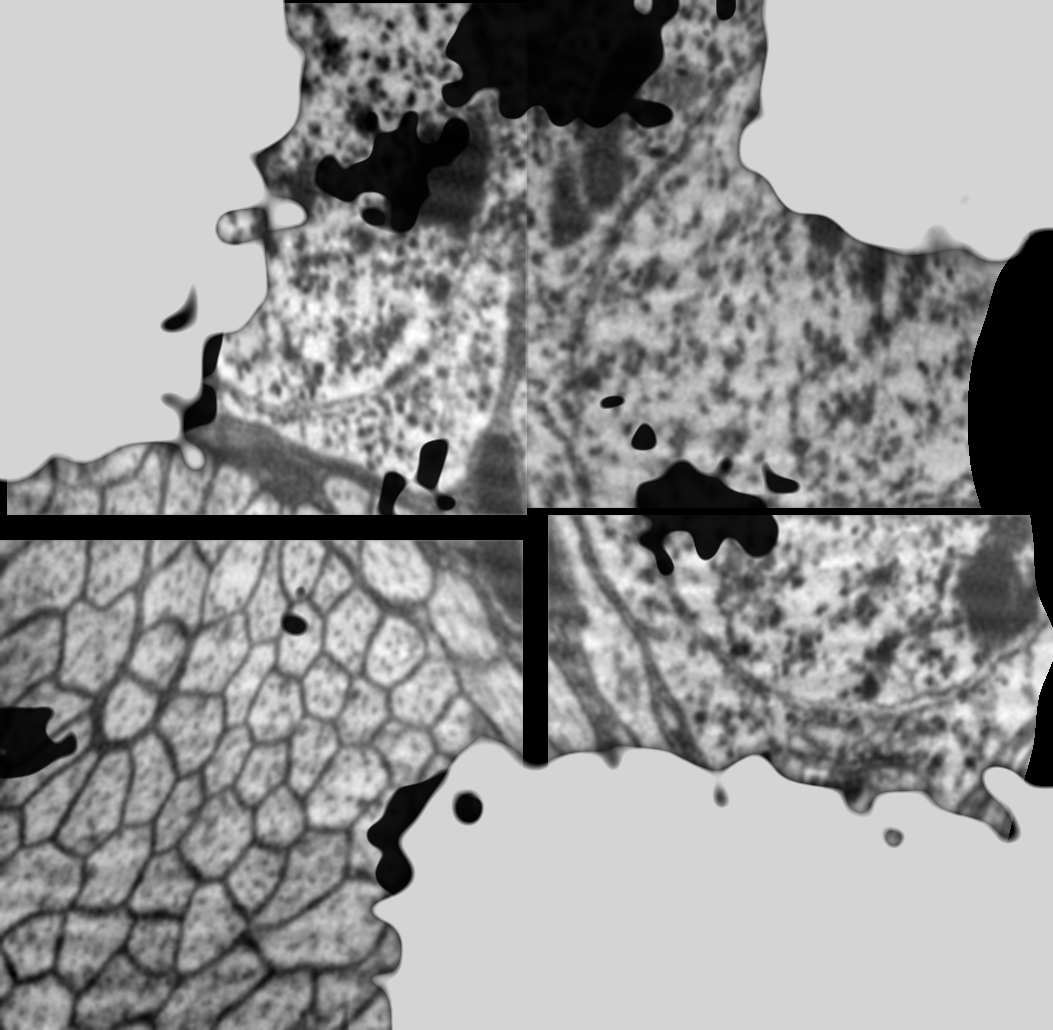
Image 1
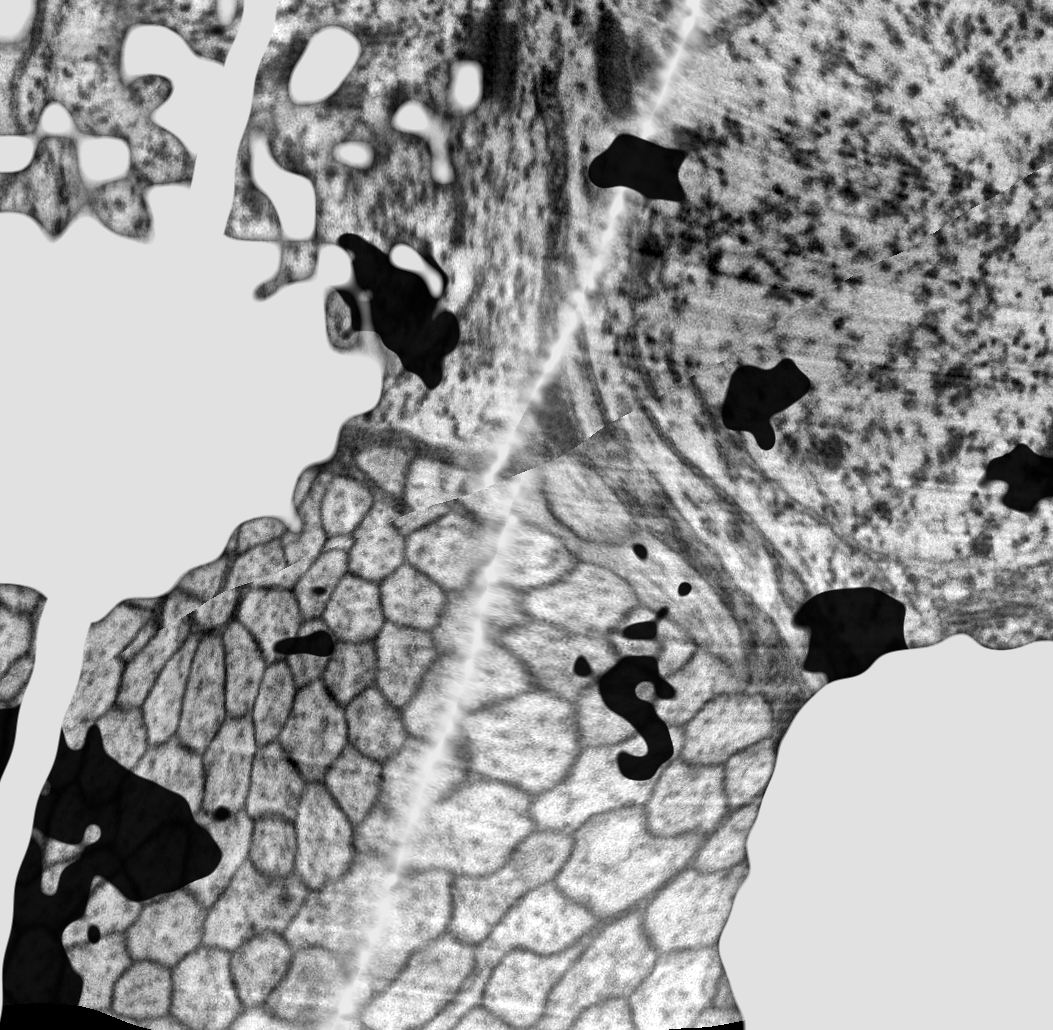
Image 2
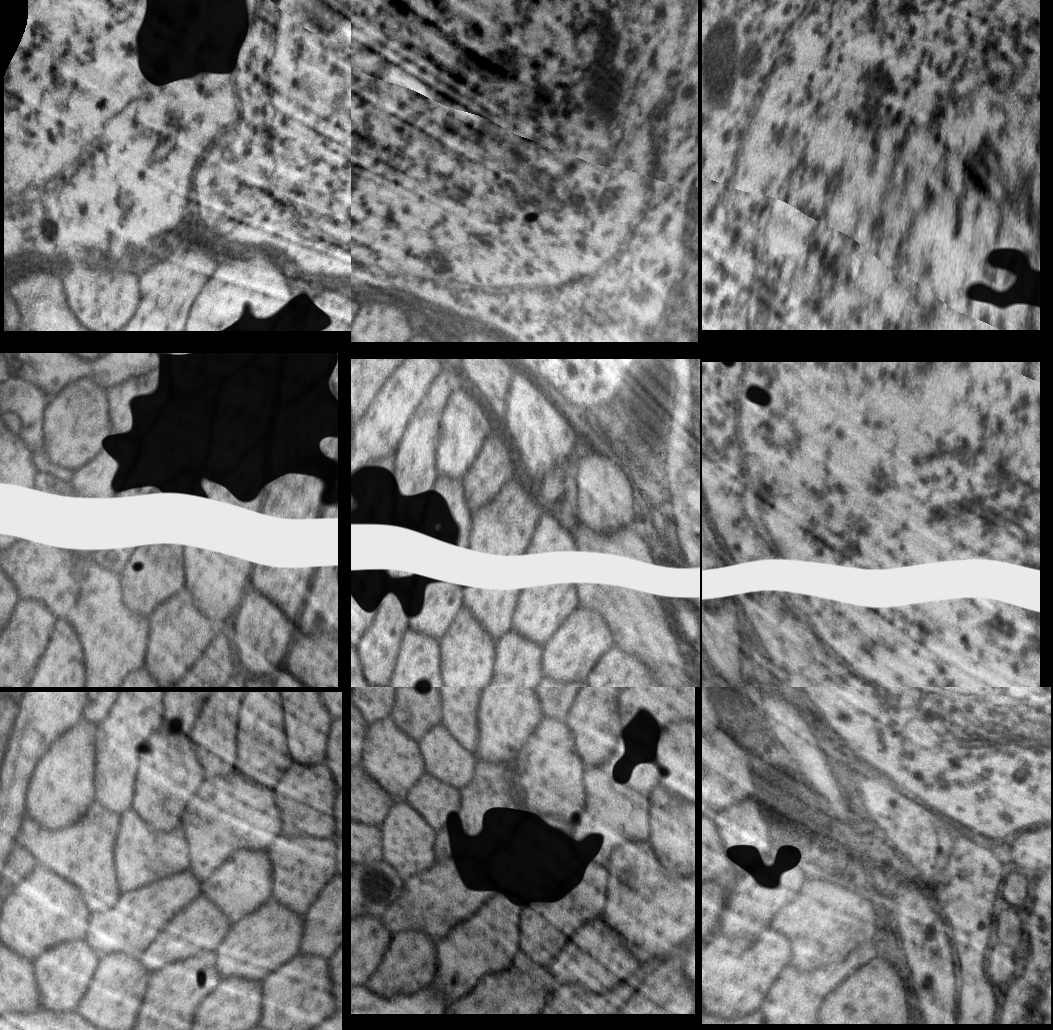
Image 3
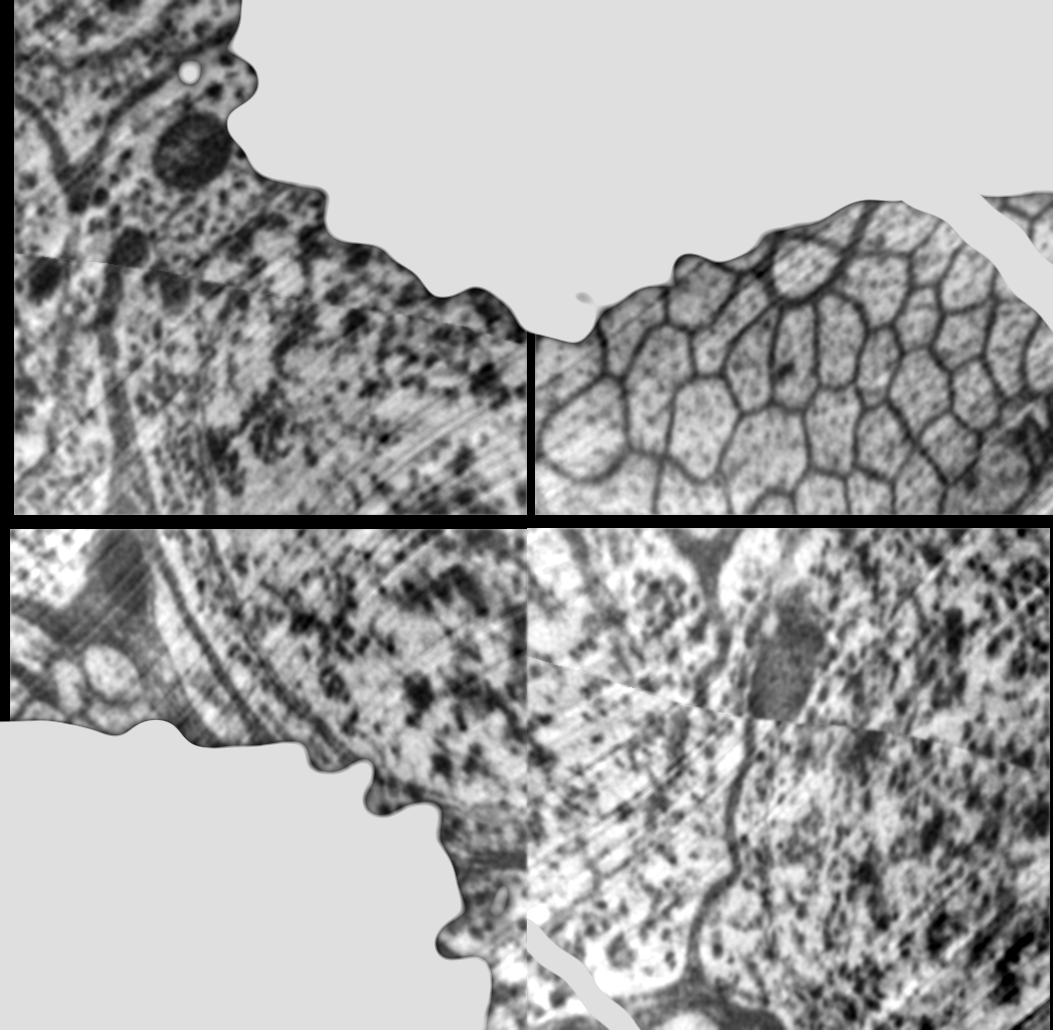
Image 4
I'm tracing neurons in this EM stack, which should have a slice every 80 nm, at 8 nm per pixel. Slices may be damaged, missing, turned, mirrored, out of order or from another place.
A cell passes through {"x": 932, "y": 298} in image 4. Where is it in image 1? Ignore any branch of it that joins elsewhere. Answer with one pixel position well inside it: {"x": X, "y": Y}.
{"x": 223, "y": 769}

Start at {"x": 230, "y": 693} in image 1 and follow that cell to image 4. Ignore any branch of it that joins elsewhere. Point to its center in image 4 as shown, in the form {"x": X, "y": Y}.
{"x": 935, "y": 257}

